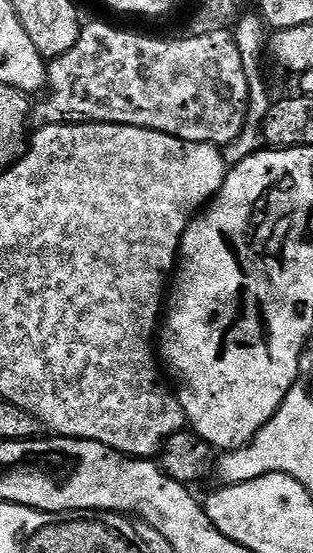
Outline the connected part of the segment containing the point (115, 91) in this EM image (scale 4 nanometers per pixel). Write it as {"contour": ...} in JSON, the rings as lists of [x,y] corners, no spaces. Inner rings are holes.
{"contour":[[[88,23],[77,38],[77,46],[48,63],[45,95],[39,98],[44,100],[36,99],[33,104],[34,123],[36,120],[39,126],[68,122],[124,124],[169,134],[185,142],[231,144],[247,116],[247,84],[234,35],[221,29],[201,37],[180,36],[180,40],[162,40],[159,36],[126,32],[111,24]]]}

